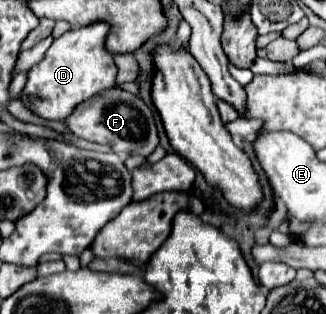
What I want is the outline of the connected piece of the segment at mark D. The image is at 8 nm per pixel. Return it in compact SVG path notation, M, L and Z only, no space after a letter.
M94 22L82 28L72 28L52 42L46 56L28 70L24 96L40 96L38 102L28 104L34 114L46 120L64 120L82 100L88 100L90 96L116 86L118 66L114 62L114 54L106 50L108 32L110 24Z

